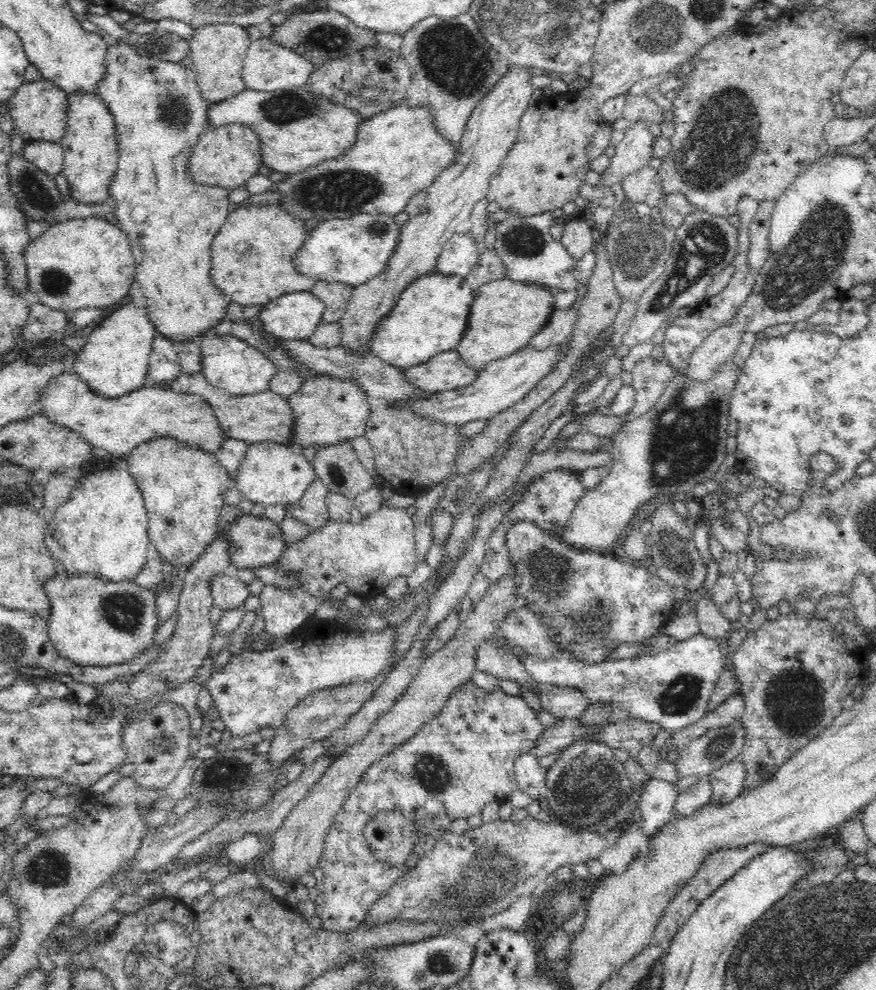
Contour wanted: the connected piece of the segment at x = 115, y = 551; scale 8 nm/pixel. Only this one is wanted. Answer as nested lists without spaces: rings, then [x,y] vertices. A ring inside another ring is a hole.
[[[101,463],[80,477],[70,498],[55,510],[44,538],[68,575],[95,575],[108,583],[134,581],[148,561],[148,524],[144,497],[129,470],[109,469]]]

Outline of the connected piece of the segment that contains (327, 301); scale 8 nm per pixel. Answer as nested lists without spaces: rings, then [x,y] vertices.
[[[316,281],[310,288],[312,294],[316,295],[324,303],[324,323],[339,322],[346,312],[352,296],[354,287],[351,284],[341,282]]]

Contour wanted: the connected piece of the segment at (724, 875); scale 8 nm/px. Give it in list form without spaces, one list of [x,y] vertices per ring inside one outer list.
[[[753,843],[746,847],[733,847],[728,850],[716,850],[712,852],[698,868],[696,876],[686,884],[682,886],[678,894],[674,896],[674,900],[668,904],[666,912],[662,916],[662,920],[655,928],[653,943],[664,949],[664,952],[669,951],[669,945],[674,936],[678,934],[680,927],[684,926],[684,923],[688,920],[688,917],[698,908],[698,905],[707,899],[724,881],[732,878],[741,868],[744,868],[753,858],[756,858],[760,853],[766,852],[768,849],[772,849],[770,845],[764,843]]]

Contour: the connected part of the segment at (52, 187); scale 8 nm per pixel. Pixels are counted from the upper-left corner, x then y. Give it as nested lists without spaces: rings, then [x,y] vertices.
[[[13,154],[8,160],[8,171],[10,171],[10,189],[14,196],[18,197],[20,209],[25,213],[27,221],[39,221],[50,224],[60,223],[62,221],[84,219],[86,217],[97,216],[104,218],[109,222],[118,223],[115,214],[115,206],[112,200],[103,204],[84,205],[76,202],[70,195],[62,197],[58,192],[54,178],[44,174],[38,166],[28,162],[23,156]]]

